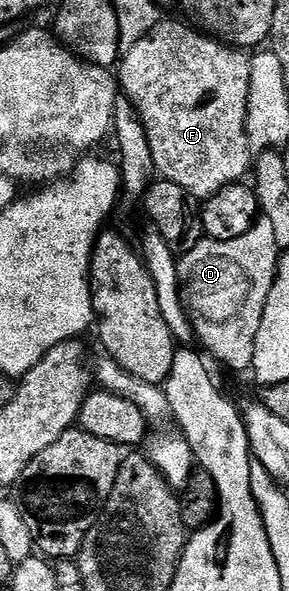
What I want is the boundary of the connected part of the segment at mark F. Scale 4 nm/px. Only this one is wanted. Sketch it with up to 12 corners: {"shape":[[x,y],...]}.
{"shape":[[165,20],[118,85],[161,178],[249,176],[247,52]]}

